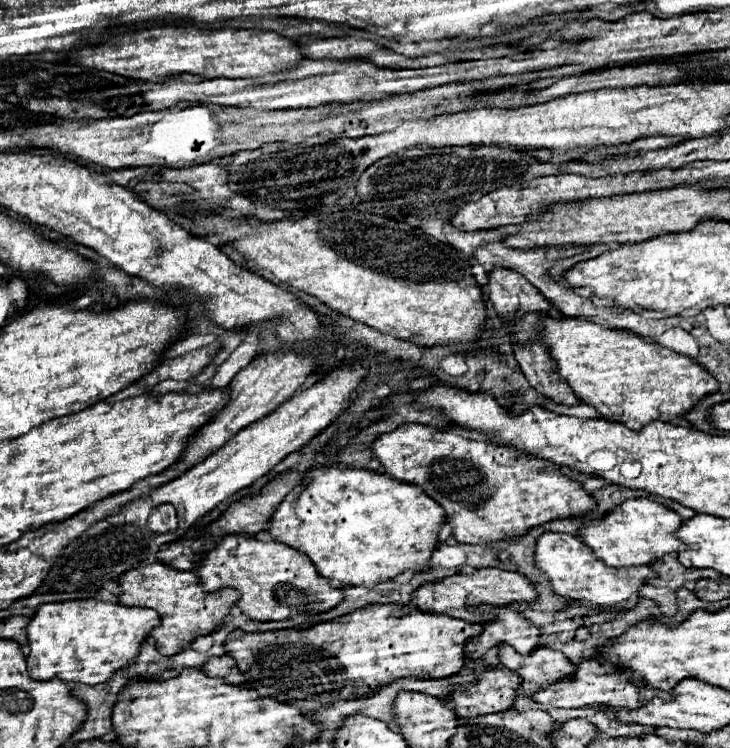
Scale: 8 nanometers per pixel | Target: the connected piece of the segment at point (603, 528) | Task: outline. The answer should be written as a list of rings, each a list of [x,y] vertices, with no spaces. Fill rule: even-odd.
[[[633,498],[623,502],[615,510],[611,510],[603,520],[583,526],[581,540],[585,540],[585,544],[605,564],[611,564],[617,568],[643,566],[663,558],[665,554],[687,550],[687,544],[683,544],[675,536],[675,532],[679,530],[679,524],[683,524],[683,518],[677,512],[669,510],[667,506],[649,498]]]

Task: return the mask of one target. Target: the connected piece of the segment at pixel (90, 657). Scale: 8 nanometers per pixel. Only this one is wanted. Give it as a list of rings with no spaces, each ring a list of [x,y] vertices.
[[[97,598],[91,600],[71,600],[61,604],[41,604],[37,608],[37,614],[31,618],[27,626],[29,636],[29,656],[27,656],[27,670],[35,680],[65,680],[65,682],[81,682],[81,684],[103,684],[109,682],[109,678],[135,662],[139,656],[139,648],[149,636],[153,628],[161,624],[159,614],[149,608],[129,608],[123,604],[103,602]]]

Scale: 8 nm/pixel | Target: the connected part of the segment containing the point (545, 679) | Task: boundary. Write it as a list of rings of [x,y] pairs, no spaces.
[[[499,646],[499,658],[503,666],[523,678],[521,688],[525,694],[533,694],[553,682],[575,676],[575,666],[561,652],[551,648],[537,648],[535,652],[523,656],[511,646]]]

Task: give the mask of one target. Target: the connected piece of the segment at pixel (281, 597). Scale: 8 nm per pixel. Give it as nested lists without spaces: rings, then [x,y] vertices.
[[[225,536],[221,544],[203,554],[197,576],[205,592],[235,588],[241,592],[237,606],[245,616],[259,622],[289,620],[299,614],[321,614],[343,602],[345,594],[319,576],[311,560],[281,542],[261,542],[245,536]]]

